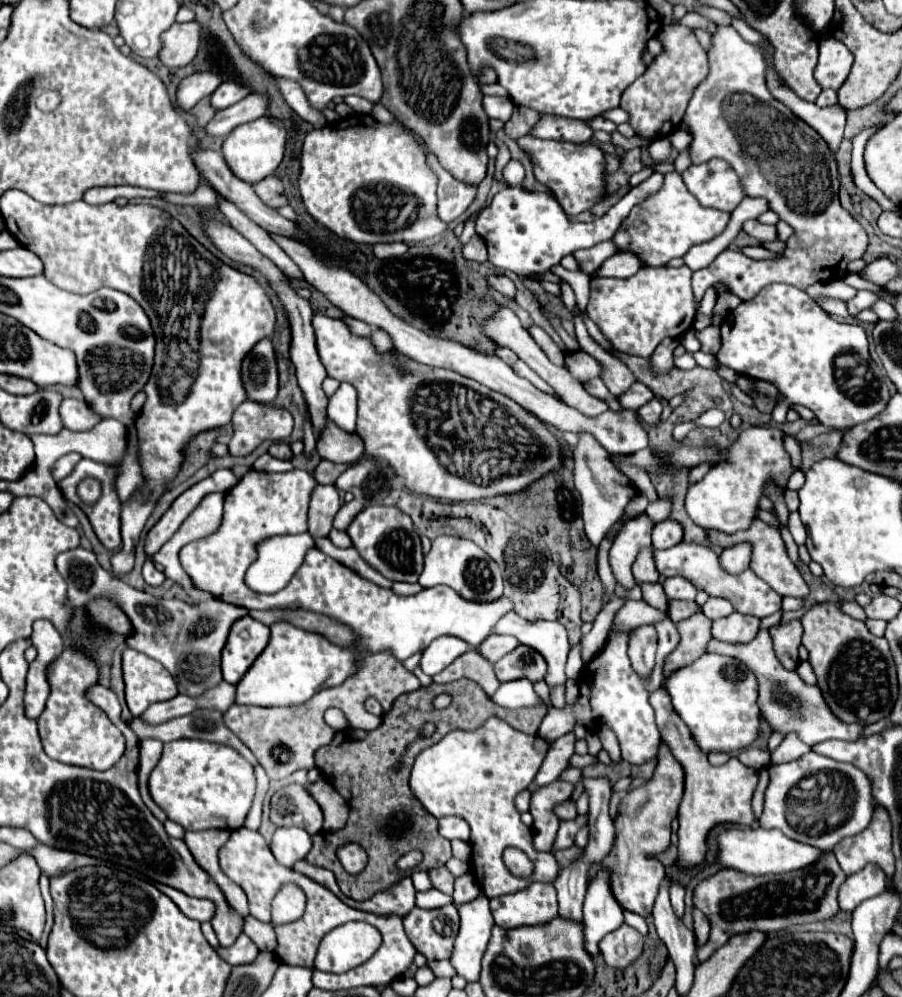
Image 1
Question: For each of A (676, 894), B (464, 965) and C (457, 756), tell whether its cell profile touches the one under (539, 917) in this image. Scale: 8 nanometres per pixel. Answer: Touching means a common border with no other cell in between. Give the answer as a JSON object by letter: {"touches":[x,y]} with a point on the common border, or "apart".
{"A":"apart","B":{"touches":[491,912]},"C":{"touches":[521,889]}}

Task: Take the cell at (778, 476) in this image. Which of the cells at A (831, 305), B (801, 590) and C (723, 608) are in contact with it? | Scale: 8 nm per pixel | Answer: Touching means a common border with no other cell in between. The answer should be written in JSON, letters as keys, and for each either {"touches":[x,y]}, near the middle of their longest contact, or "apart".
{"A":"apart","B":{"touches":[730,533]},"C":"apart"}

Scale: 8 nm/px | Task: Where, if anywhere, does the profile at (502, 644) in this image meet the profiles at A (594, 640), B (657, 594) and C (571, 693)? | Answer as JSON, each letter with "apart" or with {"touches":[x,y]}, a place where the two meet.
{"A":"apart","B":"apart","C":"apart"}

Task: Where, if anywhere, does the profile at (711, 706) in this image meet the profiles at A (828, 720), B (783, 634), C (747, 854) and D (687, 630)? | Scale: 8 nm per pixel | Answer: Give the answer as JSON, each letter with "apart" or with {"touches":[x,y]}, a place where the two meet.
{"A":{"touches":[749,669]},"B":"apart","C":"apart","D":{"touches":[685,665]}}

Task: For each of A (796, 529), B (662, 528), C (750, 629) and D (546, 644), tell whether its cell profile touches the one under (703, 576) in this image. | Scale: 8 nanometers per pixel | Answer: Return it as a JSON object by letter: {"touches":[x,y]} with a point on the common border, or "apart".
{"A":"apart","B":{"touches":[669,548]},"C":{"touches":[747,614]},"D":"apart"}

